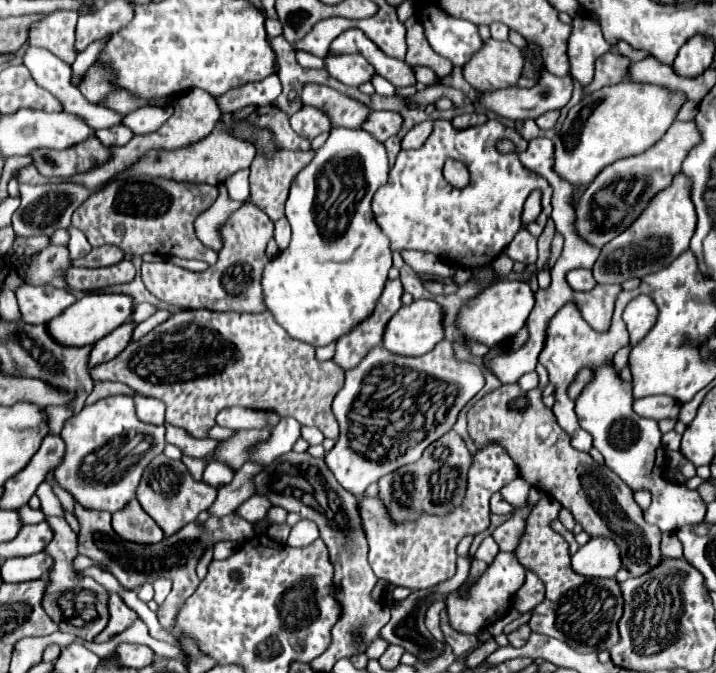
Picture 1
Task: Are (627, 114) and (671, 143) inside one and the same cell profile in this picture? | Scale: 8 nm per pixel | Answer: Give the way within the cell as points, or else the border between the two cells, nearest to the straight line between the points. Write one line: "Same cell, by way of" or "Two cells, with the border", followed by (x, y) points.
Two cells, with the border (590, 185), (592, 180), (606, 166), (612, 165), (622, 158), (637, 156), (649, 150), (660, 138), (664, 137), (666, 130), (675, 121)

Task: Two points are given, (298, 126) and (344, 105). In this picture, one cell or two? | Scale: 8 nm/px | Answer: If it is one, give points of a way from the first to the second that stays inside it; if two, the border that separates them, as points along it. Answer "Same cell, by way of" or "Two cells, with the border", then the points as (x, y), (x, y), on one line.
Two cells, with the border (301, 105), (312, 105), (324, 109), (326, 111), (326, 114), (328, 114), (329, 119), (332, 119), (333, 127)

